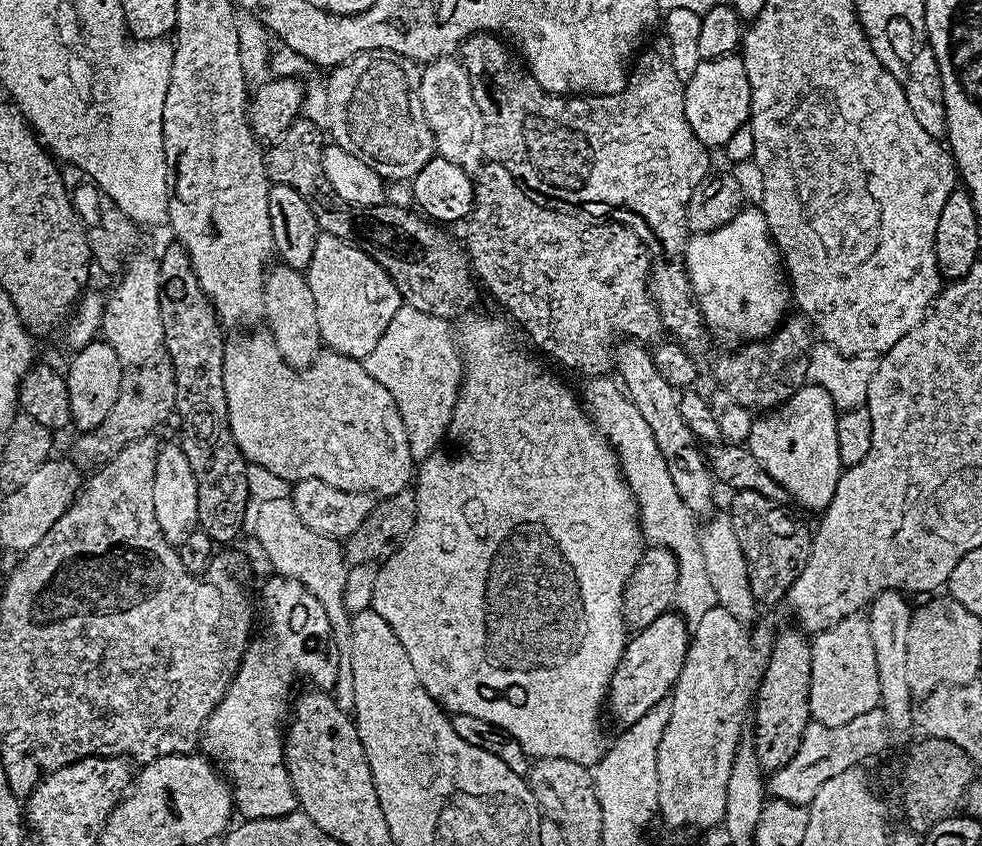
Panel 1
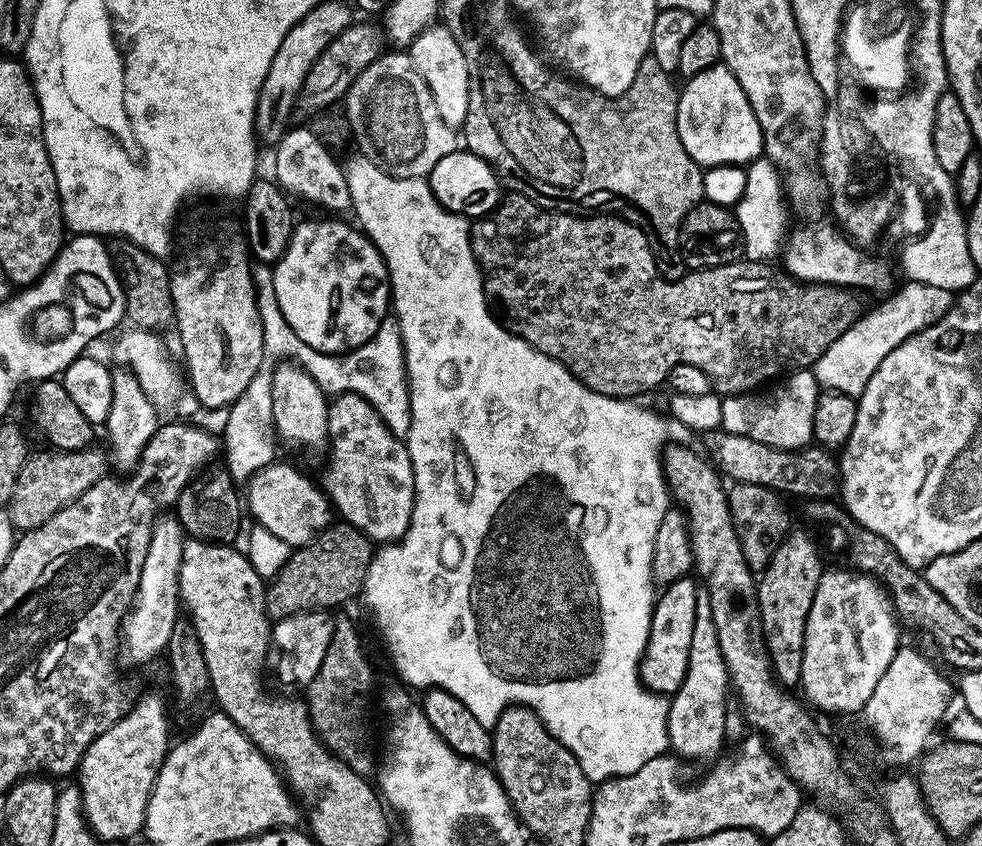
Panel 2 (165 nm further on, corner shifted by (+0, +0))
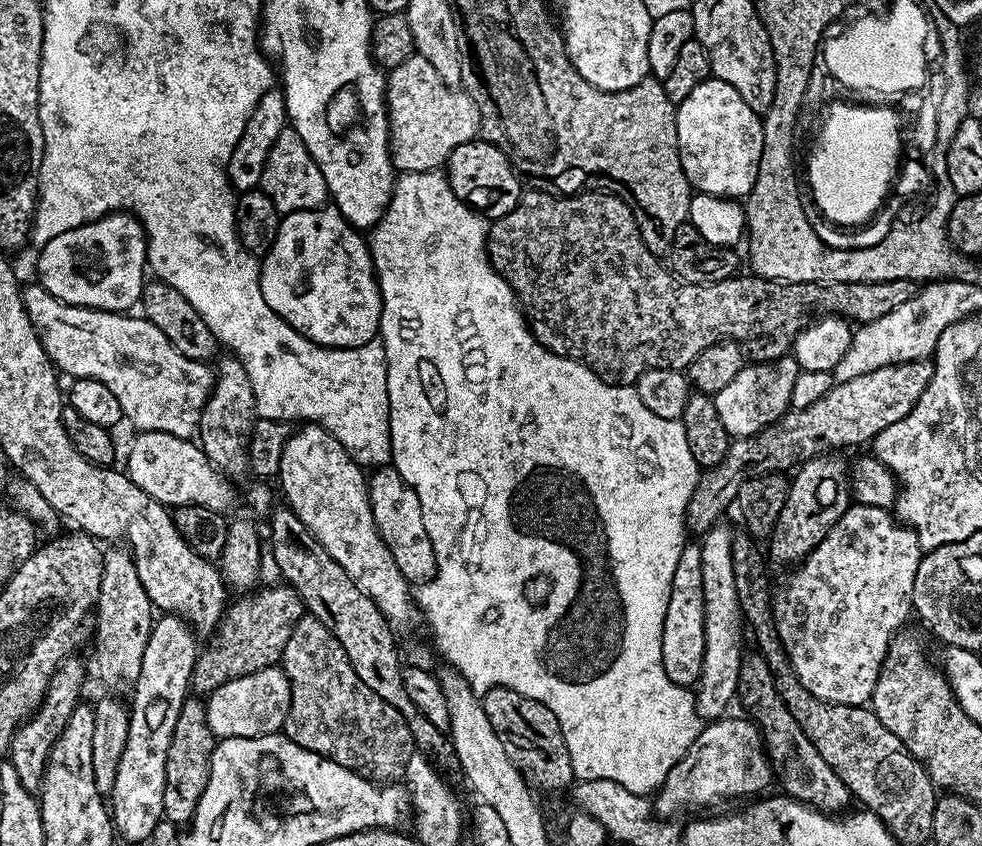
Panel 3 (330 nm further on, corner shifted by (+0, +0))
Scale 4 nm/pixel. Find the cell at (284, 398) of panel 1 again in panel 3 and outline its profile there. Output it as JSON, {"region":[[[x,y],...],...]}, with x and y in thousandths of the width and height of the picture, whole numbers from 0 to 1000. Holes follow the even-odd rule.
{"region":[[[398,551],[382,554],[375,563],[375,587],[381,608],[381,617],[385,622],[385,631],[389,641],[401,655],[401,664],[405,664],[405,674],[418,688],[431,688],[444,680],[444,661],[442,645],[438,641],[438,631],[434,631],[434,617],[430,617],[430,598],[426,593],[426,584]]]}

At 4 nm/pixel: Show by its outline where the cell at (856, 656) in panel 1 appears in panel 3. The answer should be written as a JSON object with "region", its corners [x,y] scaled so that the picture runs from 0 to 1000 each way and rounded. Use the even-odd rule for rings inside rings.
{"region":[[[869,595],[831,649],[803,675],[798,691],[787,699],[792,752],[809,797],[825,820],[842,831],[883,833],[887,829],[906,759],[924,739],[925,727],[930,727],[931,678],[938,656],[929,625],[922,624],[905,602]]]}

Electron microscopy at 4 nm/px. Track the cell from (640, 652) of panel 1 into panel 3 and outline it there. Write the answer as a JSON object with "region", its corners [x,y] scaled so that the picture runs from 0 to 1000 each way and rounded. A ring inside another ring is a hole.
{"region":[[[701,641],[690,655],[690,669],[686,669],[686,688],[682,688],[682,712],[678,712],[678,730],[674,740],[674,787],[678,792],[678,801],[704,814],[715,797],[718,766],[715,650],[712,642]]]}

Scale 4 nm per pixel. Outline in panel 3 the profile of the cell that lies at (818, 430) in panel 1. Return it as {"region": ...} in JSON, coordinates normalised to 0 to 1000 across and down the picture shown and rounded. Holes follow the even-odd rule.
{"region":[[[805,418],[790,427],[773,427],[760,430],[751,446],[726,469],[728,483],[742,517],[760,517],[775,511],[799,491],[804,478],[804,466],[816,439],[814,424]]]}

